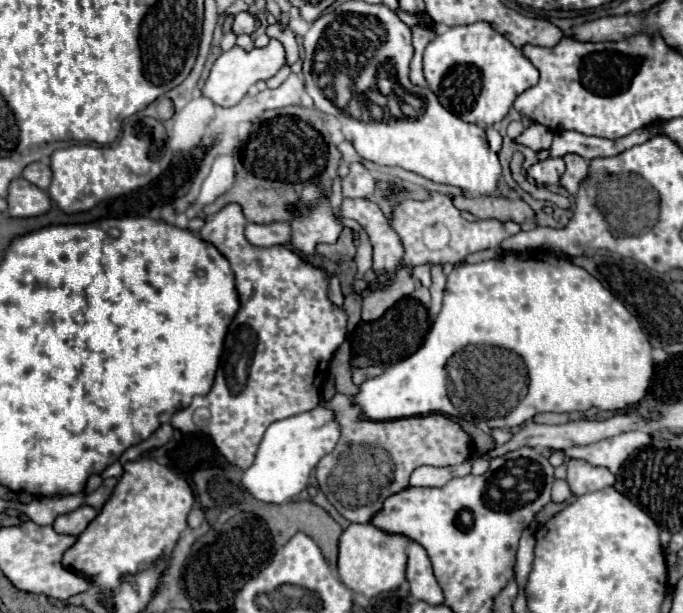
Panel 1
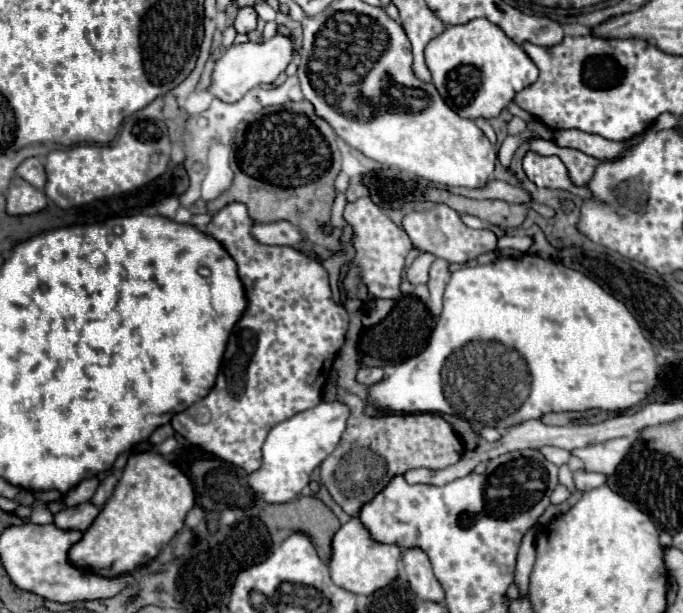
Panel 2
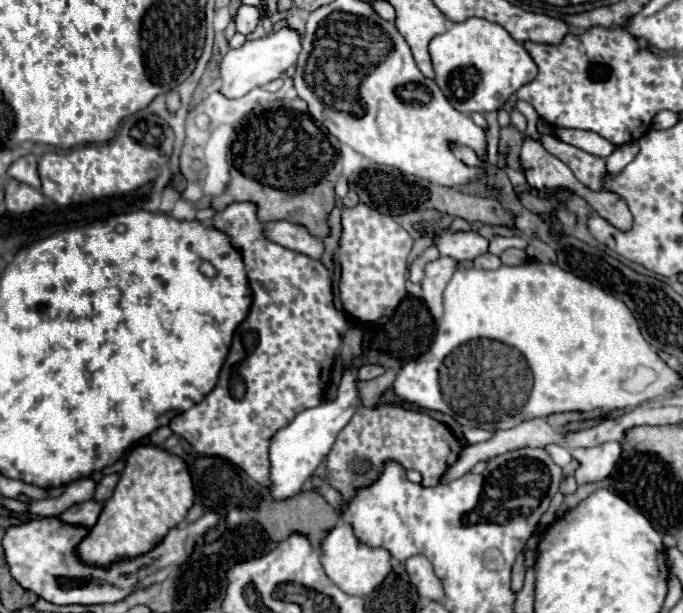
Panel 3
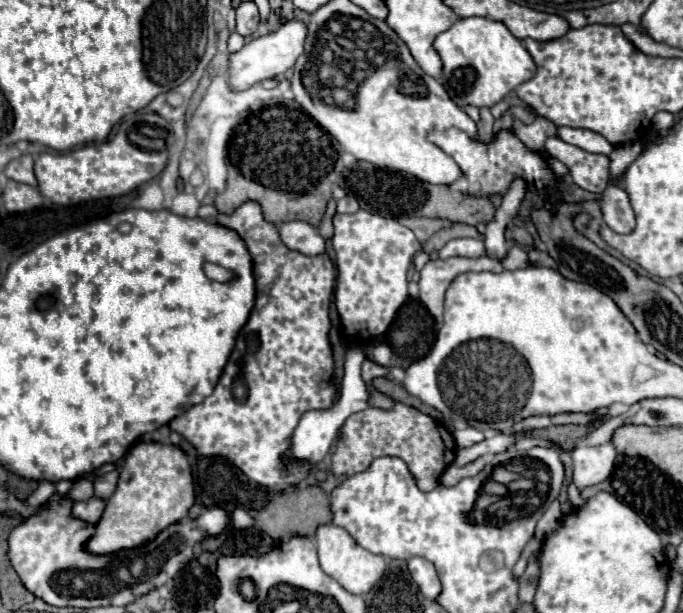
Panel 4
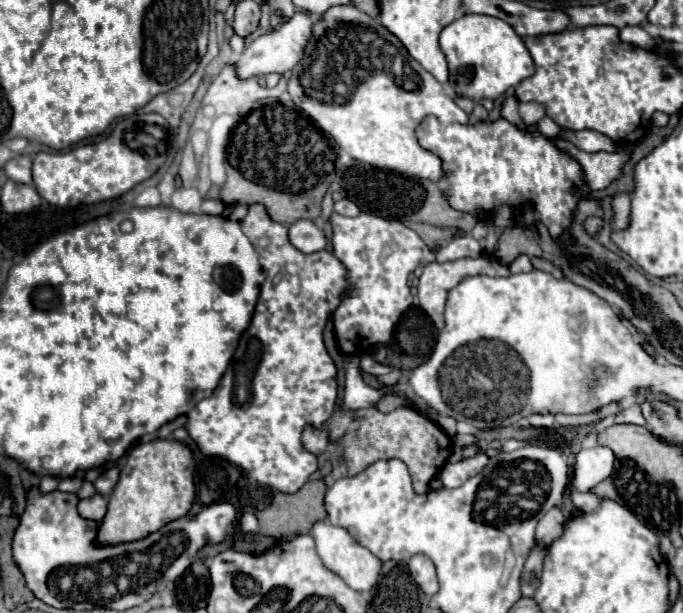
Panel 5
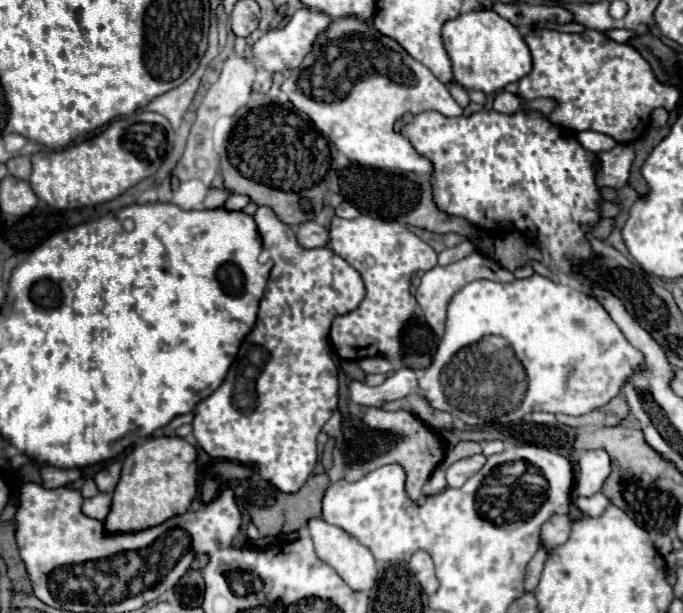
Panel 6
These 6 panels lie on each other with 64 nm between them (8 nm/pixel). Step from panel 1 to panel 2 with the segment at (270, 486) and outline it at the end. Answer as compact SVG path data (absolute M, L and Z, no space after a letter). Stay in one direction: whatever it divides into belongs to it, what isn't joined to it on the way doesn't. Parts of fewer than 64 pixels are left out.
M336 400L336 402L320 402L318 406L304 410L280 424L276 424L264 446L262 446L262 466L254 474L248 476L248 484L252 490L262 496L266 502L290 502L294 500L302 488L310 482L310 474L322 460L336 448L346 420L350 416L350 408Z

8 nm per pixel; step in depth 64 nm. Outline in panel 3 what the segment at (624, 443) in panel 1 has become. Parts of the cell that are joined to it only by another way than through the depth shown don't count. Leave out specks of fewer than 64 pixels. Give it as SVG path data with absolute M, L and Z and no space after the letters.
M608 442L594 448L574 448L574 458L580 462L574 474L578 484L602 482L620 458L620 442Z

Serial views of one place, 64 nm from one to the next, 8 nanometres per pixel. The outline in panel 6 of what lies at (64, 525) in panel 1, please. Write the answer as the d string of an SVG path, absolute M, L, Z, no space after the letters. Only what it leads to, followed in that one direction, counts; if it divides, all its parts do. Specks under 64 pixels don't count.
M100 492L96 494L94 498L88 498L84 500L82 504L82 512L90 518L96 518L96 520L104 520L110 512L110 506L112 506L112 494L108 492Z

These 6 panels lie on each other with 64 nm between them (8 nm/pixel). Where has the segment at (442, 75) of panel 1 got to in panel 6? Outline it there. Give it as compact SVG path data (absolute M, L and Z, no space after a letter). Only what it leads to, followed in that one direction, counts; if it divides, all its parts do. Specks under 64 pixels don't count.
M472 10L448 20L442 28L446 52L452 60L454 82L464 88L476 88L484 94L496 94L506 84L518 82L532 70L530 50L518 28L494 10Z

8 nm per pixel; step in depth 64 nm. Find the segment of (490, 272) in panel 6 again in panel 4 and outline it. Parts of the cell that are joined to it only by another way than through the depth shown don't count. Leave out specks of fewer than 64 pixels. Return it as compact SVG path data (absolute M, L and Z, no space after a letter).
M490 256L480 258L448 258L448 260L428 260L420 272L420 300L428 312L442 322L444 294L452 280L464 272L504 272L500 260Z

